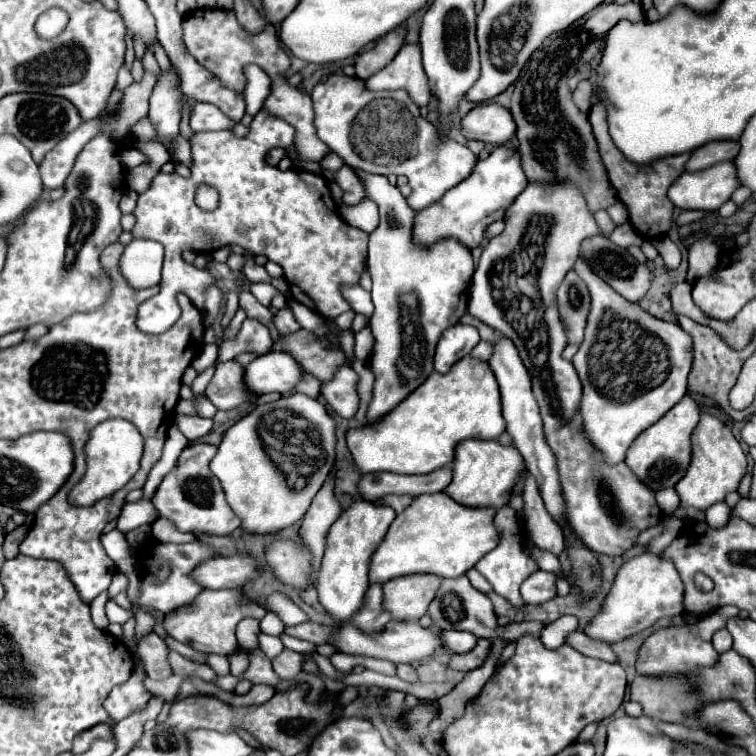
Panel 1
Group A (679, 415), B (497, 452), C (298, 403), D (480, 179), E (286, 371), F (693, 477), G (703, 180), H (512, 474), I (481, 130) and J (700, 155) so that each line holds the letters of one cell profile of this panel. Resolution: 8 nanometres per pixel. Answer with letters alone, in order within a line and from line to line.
A
B H
C
D
E
F
G
I
J

